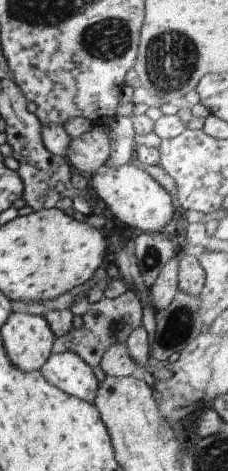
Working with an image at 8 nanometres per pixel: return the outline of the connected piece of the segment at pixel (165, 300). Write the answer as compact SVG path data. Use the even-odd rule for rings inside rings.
M174 255L167 262L166 267L159 273L158 279L149 288L151 304L156 312L166 309L172 303L176 292L179 290L177 271L180 256Z

